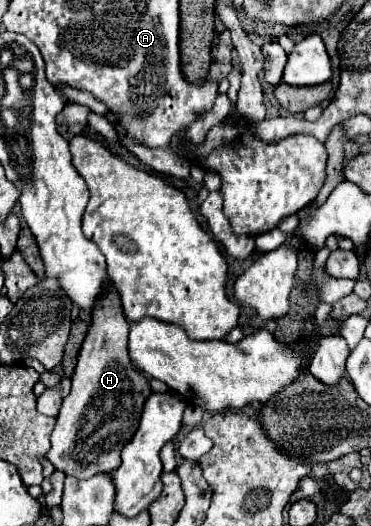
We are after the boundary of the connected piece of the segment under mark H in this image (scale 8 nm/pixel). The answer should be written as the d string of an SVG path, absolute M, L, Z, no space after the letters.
M112 283L110 293L114 293L114 297L102 297L102 305L92 313L92 323L72 375L72 389L56 417L52 445L46 453L58 471L78 479L118 469L120 451L130 437L134 437L146 397L152 393L148 379L138 373L138 369L130 365L130 357L126 357L126 337L130 327L122 313L120 295Z

